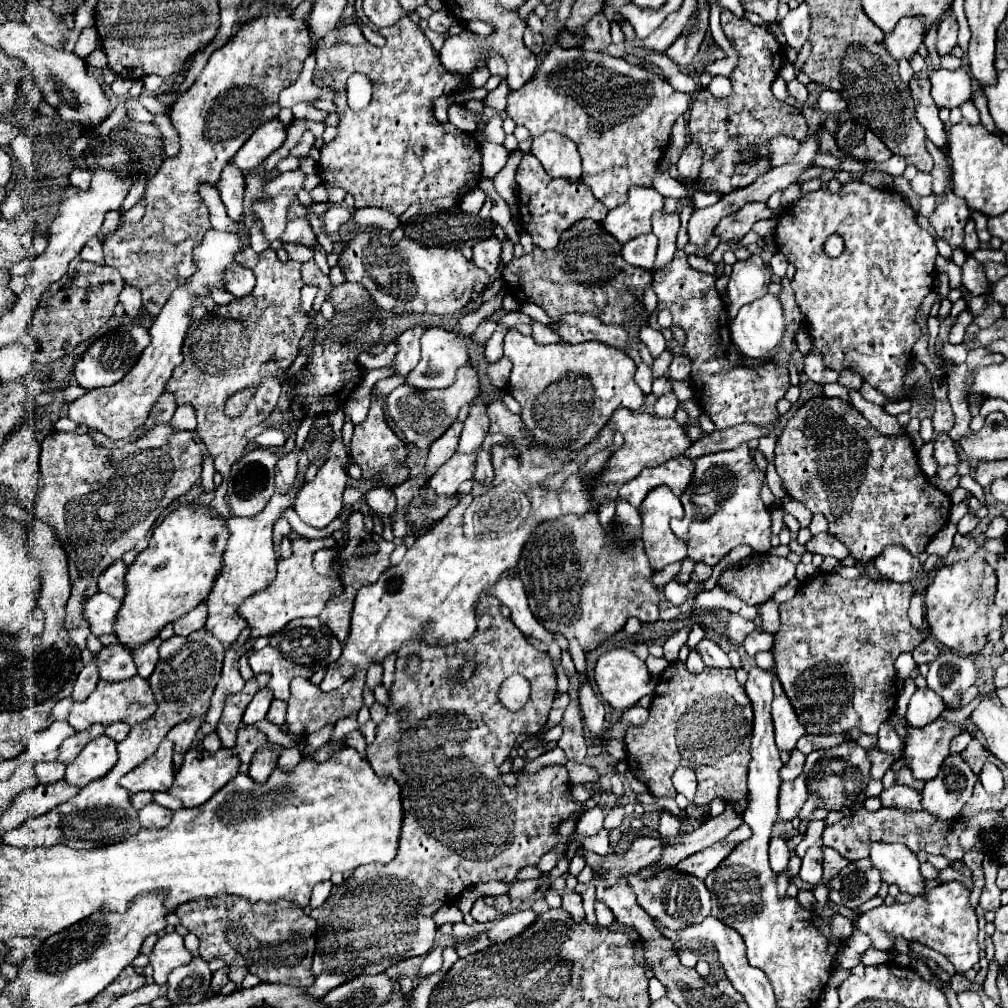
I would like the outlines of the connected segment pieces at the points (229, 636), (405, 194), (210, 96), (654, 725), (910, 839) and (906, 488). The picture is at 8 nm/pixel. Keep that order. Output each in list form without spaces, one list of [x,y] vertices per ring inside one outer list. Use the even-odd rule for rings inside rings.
[[[290,489],[288,495],[280,495],[274,493],[268,507],[264,507],[264,511],[260,515],[254,517],[232,517],[226,525],[230,531],[230,539],[226,543],[224,555],[222,555],[222,567],[220,573],[216,575],[214,587],[206,599],[208,605],[208,621],[206,621],[206,629],[212,631],[212,635],[216,635],[216,639],[220,639],[226,647],[230,643],[234,643],[238,639],[238,635],[242,633],[242,629],[246,627],[244,617],[238,615],[240,605],[256,595],[256,591],[264,591],[264,587],[268,587],[268,583],[274,579],[276,573],[276,559],[274,559],[274,549],[272,549],[272,525],[276,523],[276,519],[280,517],[280,513],[288,507],[292,507],[292,497],[294,491]]]
[[[402,17],[398,23],[390,27],[376,29],[380,35],[386,37],[386,45],[374,47],[370,45],[362,35],[360,28],[355,24],[348,24],[318,41],[315,50],[316,87],[320,89],[332,89],[336,93],[334,105],[340,115],[338,123],[338,135],[322,145],[320,149],[320,161],[318,161],[318,175],[320,185],[328,187],[340,187],[354,195],[356,209],[364,207],[380,207],[390,211],[392,215],[402,215],[410,205],[414,203],[434,203],[440,207],[458,205],[460,199],[472,191],[482,173],[482,153],[480,143],[462,131],[458,131],[454,125],[442,125],[434,117],[434,101],[440,95],[456,95],[468,91],[470,77],[450,73],[436,51],[432,49],[432,43],[428,37],[420,31],[420,27],[410,21],[408,17]],[[354,73],[364,73],[372,83],[372,101],[366,109],[354,113],[348,107],[346,96],[346,84],[348,77]]]
[[[266,5],[262,15],[244,25],[224,47],[216,49],[200,77],[194,81],[194,85],[180,95],[180,99],[172,107],[172,125],[176,127],[182,143],[182,151],[174,159],[166,159],[156,175],[148,179],[146,185],[146,213],[144,217],[134,225],[120,227],[110,239],[104,243],[104,261],[106,265],[112,265],[120,271],[124,281],[142,293],[144,311],[148,317],[156,317],[172,291],[180,287],[194,271],[194,259],[192,251],[194,245],[198,245],[204,239],[204,233],[210,225],[210,213],[208,207],[202,203],[198,185],[202,181],[206,183],[218,183],[220,173],[228,159],[238,153],[238,149],[250,139],[250,135],[264,123],[278,115],[278,95],[284,87],[290,85],[290,79],[300,73],[306,57],[314,51],[312,37],[308,31],[308,23],[300,19],[292,19],[292,11],[284,11],[276,5]]]
[[[674,661],[664,673],[658,677],[658,687],[650,705],[650,717],[644,725],[630,725],[624,733],[626,743],[626,761],[630,771],[638,781],[642,781],[652,795],[656,797],[676,797],[676,789],[672,787],[672,773],[678,765],[688,765],[694,769],[698,777],[696,789],[696,805],[710,805],[714,797],[722,797],[726,801],[734,801],[740,805],[740,811],[746,809],[748,791],[746,791],[746,771],[750,763],[750,733],[752,733],[752,705],[744,687],[736,681],[734,669],[704,669],[698,675],[692,675],[686,669],[686,663]]]
[[[858,809],[854,817],[850,819],[842,819],[836,825],[830,825],[824,829],[824,845],[836,849],[840,855],[844,855],[848,861],[858,861],[862,857],[870,855],[870,845],[876,841],[882,843],[902,843],[906,845],[910,851],[918,853],[920,849],[924,849],[926,853],[934,853],[934,855],[944,855],[950,861],[960,861],[964,855],[964,849],[958,843],[958,837],[962,835],[962,831],[966,831],[968,827],[976,827],[976,829],[1000,829],[1002,825],[1006,825],[1006,819],[1002,815],[1002,811],[980,811],[976,817],[972,815],[968,823],[964,823],[960,817],[958,819],[950,819],[950,821],[942,821],[936,819],[934,815],[926,815],[926,811],[896,811],[896,809],[880,809],[880,811],[868,811],[868,809]]]
[[[818,397],[818,399],[812,399],[812,401],[804,403],[800,409],[796,409],[794,417],[788,421],[786,429],[782,431],[782,435],[780,435],[778,443],[776,443],[776,459],[774,459],[774,465],[776,465],[776,471],[778,471],[780,479],[782,479],[782,485],[784,485],[786,493],[788,493],[792,499],[800,501],[802,505],[806,505],[812,513],[822,513],[822,515],[828,519],[828,523],[830,523],[830,533],[832,533],[836,539],[840,539],[840,541],[848,547],[850,555],[852,555],[858,563],[868,563],[868,561],[876,559],[876,555],[880,555],[880,551],[882,551],[888,543],[900,543],[900,545],[904,545],[914,557],[918,557],[918,555],[926,549],[926,545],[930,543],[930,539],[932,539],[940,529],[944,529],[946,523],[948,523],[950,495],[946,495],[944,491],[940,491],[938,487],[934,487],[934,485],[928,481],[928,477],[920,471],[920,467],[918,467],[918,463],[916,463],[916,451],[914,451],[914,447],[910,445],[908,435],[906,435],[906,437],[886,437],[886,435],[878,433],[876,429],[870,427],[870,423],[868,423],[850,403],[846,403],[846,401],[842,401],[842,399]]]

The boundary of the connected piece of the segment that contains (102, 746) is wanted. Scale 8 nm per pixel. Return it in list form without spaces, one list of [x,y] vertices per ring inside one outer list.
[[[100,735],[92,739],[82,753],[68,765],[64,781],[70,785],[84,787],[90,781],[96,781],[104,777],[118,761],[118,751],[116,751],[116,741]]]

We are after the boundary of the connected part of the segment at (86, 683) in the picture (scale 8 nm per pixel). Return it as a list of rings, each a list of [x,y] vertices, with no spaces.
[[[92,661],[92,665],[86,665],[86,667],[80,671],[80,675],[78,675],[76,683],[74,683],[74,691],[72,691],[70,697],[72,697],[76,703],[84,701],[84,699],[96,689],[96,683],[98,683],[98,671],[96,671],[96,665],[94,665],[94,661]]]

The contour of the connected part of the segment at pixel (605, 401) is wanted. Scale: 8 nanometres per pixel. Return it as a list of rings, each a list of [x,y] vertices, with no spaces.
[[[514,327],[506,333],[504,355],[512,359],[512,395],[522,405],[522,421],[538,447],[556,451],[558,459],[586,447],[608,423],[610,415],[626,407],[638,411],[644,403],[642,389],[634,383],[636,363],[620,349],[596,341],[578,345],[538,345]]]

